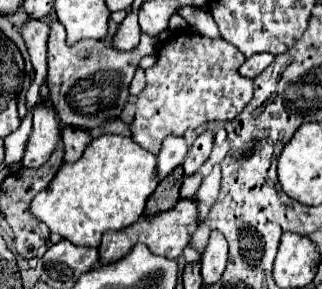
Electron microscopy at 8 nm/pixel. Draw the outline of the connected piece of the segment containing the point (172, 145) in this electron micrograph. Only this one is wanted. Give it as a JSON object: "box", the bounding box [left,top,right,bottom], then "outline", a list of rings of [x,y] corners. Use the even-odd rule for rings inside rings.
{"box":[157,138,187,180],"outline":[[[171,138],[165,140],[161,146],[161,152],[157,156],[157,174],[163,180],[173,168],[181,166],[187,154],[187,142],[183,138]]]}

